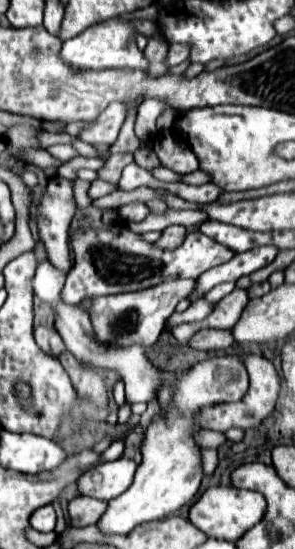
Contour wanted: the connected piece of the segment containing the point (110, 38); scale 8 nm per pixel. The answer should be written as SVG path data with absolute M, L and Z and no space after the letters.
M117 18L95 24L91 28L87 28L85 32L81 32L75 38L69 38L63 42L61 46L61 60L73 70L73 72L101 72L101 70L149 70L149 60L145 58L145 54L137 48L137 44L133 42L135 38L135 30L129 22L121 22Z

